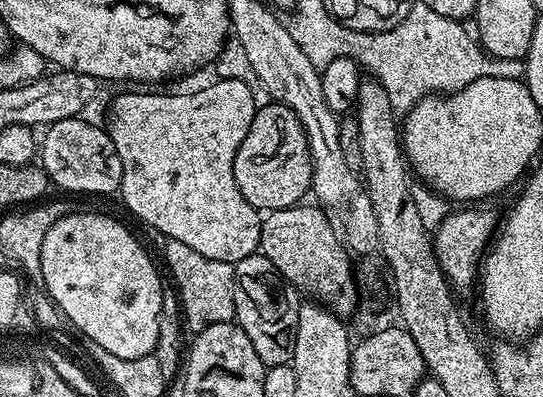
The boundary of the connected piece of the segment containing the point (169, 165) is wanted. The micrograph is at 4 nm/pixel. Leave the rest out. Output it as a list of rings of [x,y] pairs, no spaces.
[[[225,77],[222,81],[213,81],[210,85],[205,85],[202,89],[197,89],[194,93],[121,93],[109,105],[109,125],[107,124],[107,132],[111,143],[115,143],[115,151],[119,151],[119,163],[123,167],[123,175],[121,176],[121,188],[119,190],[119,197],[125,200],[125,205],[142,221],[145,225],[150,225],[157,233],[162,233],[162,238],[170,241],[178,241],[179,243],[187,243],[187,247],[192,247],[195,251],[199,251],[199,255],[207,255],[207,259],[219,259],[223,263],[234,266],[238,261],[247,259],[255,252],[258,252],[261,243],[261,223],[263,220],[262,214],[255,207],[251,207],[251,203],[247,203],[247,199],[243,199],[243,191],[239,191],[239,187],[235,183],[235,171],[233,164],[235,163],[235,155],[239,151],[239,143],[243,143],[243,135],[247,135],[247,127],[251,127],[251,119],[255,119],[257,110],[259,108],[259,100],[253,94],[253,89],[241,77]]]

